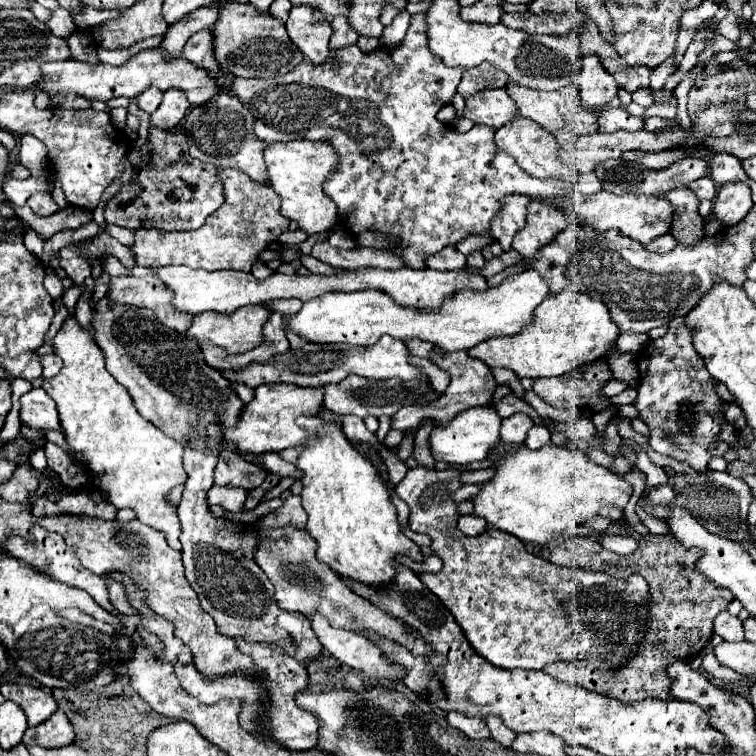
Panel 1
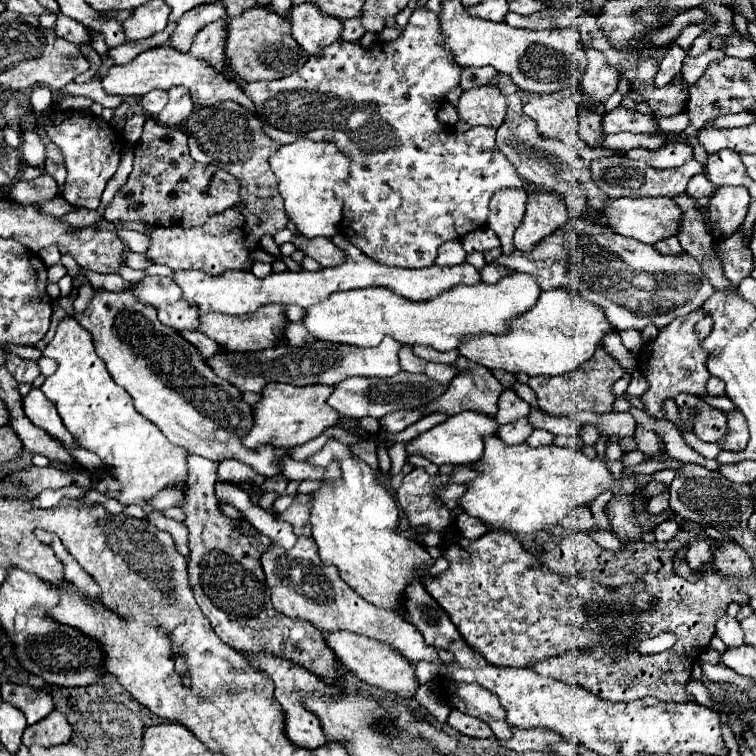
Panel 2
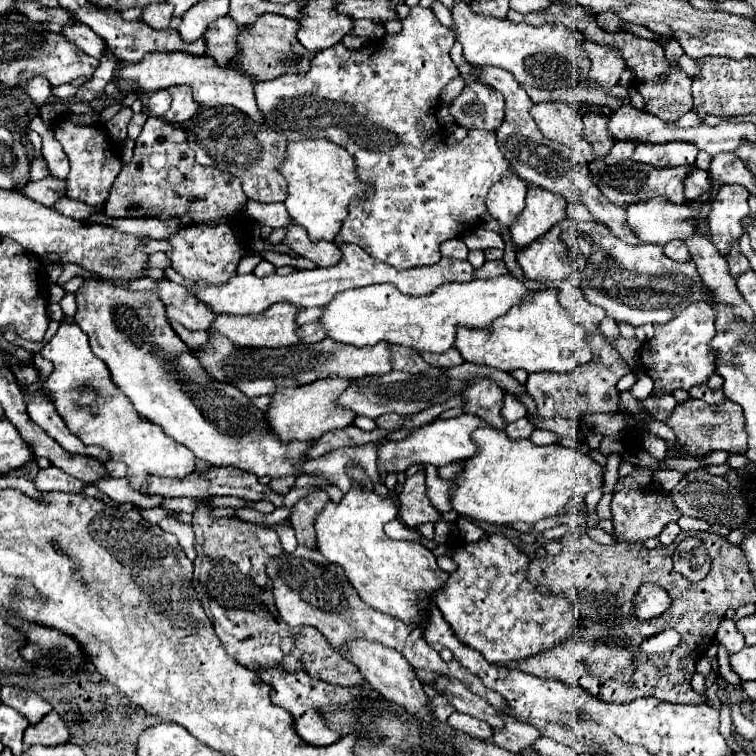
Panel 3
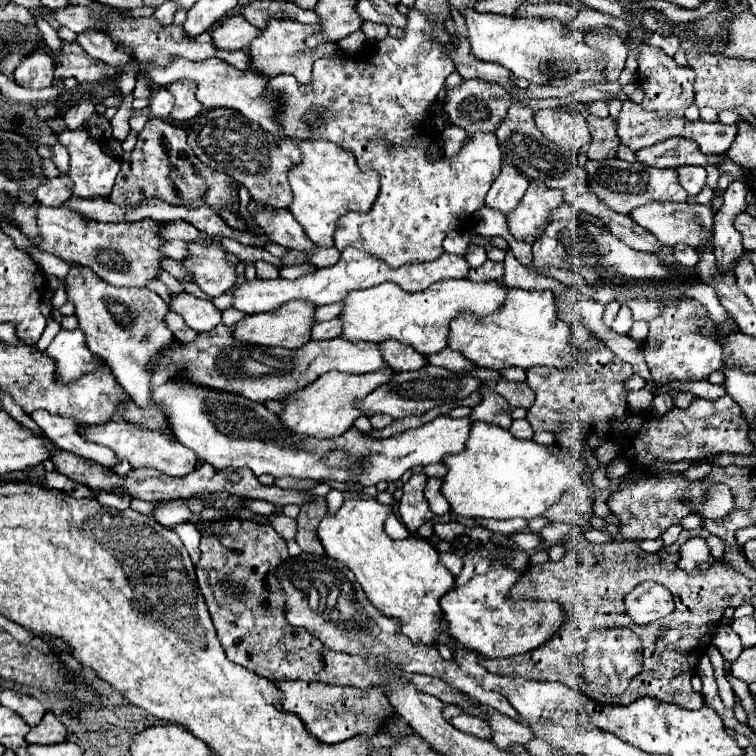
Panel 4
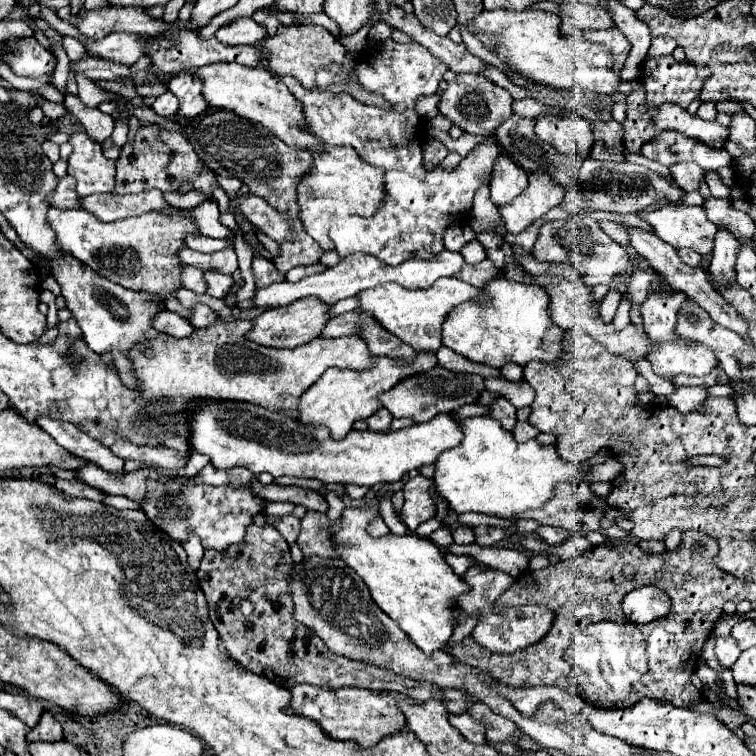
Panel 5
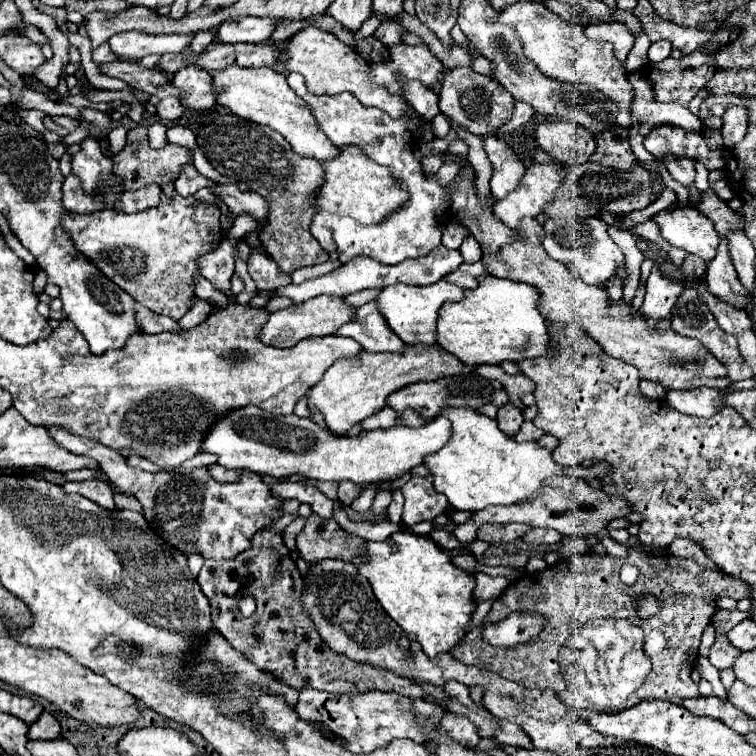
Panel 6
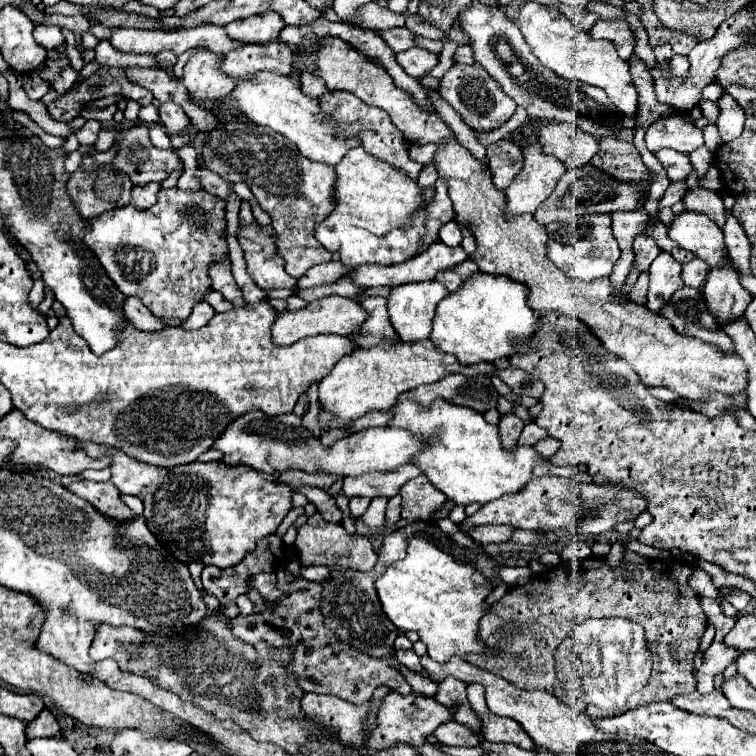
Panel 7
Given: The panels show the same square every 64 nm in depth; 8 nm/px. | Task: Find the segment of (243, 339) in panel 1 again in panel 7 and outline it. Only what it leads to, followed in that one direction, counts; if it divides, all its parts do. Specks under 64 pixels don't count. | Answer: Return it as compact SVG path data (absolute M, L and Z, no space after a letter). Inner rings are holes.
M324 296L320 300L310 302L306 308L300 308L296 312L282 312L276 316L270 332L272 332L272 342L278 346L290 346L294 342L298 342L300 338L306 336L318 336L318 334L340 334L346 338L352 338L350 334L356 330L356 326L360 326L360 320L364 318L364 310L358 302L350 300L350 298L342 298L342 296Z

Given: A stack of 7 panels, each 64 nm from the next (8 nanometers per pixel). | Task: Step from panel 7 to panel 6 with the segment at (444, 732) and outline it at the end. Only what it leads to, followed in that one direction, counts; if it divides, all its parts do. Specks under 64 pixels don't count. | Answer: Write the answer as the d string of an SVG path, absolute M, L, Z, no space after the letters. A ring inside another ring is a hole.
M446 710L442 720L444 720L444 728L448 728L448 732L452 732L452 736L456 736L456 740L464 740L464 744L468 744L468 746L478 746L478 742L480 742L478 728L466 716L456 716L454 712Z

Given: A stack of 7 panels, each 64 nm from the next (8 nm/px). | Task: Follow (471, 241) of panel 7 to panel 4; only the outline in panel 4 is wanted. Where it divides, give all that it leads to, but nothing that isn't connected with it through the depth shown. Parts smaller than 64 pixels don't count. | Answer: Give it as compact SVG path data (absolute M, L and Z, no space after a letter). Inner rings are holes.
M470 246L464 258L468 260L470 266L480 266L480 264L486 262L486 252L484 252L482 246Z

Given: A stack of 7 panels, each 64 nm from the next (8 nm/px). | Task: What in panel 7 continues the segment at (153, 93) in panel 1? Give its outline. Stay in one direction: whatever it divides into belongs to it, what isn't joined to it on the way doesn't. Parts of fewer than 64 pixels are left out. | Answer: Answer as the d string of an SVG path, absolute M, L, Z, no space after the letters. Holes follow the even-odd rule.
M164 102L160 104L160 122L164 124L164 128L168 128L168 132L176 134L176 132L184 132L184 128L188 126L188 116L184 114L184 110L174 104L174 102Z

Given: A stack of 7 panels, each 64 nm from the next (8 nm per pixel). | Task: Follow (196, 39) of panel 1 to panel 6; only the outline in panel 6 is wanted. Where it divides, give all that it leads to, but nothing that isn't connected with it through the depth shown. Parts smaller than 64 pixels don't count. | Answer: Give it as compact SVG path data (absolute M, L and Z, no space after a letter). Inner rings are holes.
M244 16L240 20L226 20L218 28L218 40L224 40L228 44L246 42L246 44L264 44L270 40L276 20L272 18L254 18Z

